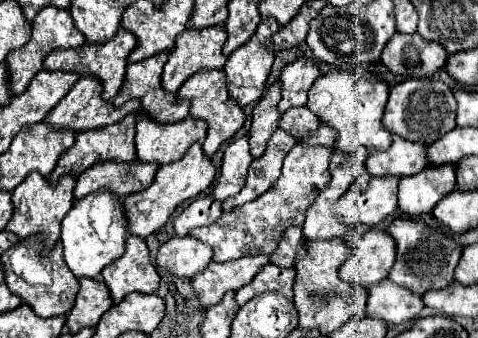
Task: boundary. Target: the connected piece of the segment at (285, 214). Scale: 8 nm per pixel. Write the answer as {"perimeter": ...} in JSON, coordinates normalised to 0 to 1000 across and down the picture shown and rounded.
{"perimeter":[[[619,429],[594,470],[590,518],[565,553],[552,577],[540,589],[502,607],[477,630],[464,630],[452,660],[435,672],[410,672],[397,683],[402,701],[435,719],[448,743],[448,772],[485,772],[506,754],[540,754],[556,749],[565,754],[582,731],[582,707],[590,707],[590,689],[603,672],[632,666],[632,648],[640,642],[640,618],[657,595],[657,577],[690,541],[690,512],[686,512],[686,482],[690,482],[695,441],[678,435],[628,435]]]}

